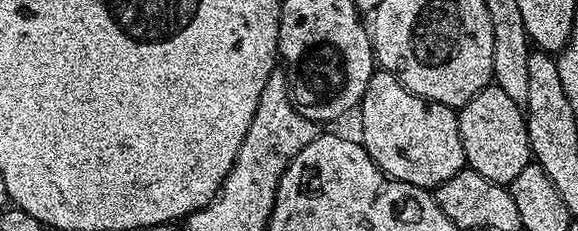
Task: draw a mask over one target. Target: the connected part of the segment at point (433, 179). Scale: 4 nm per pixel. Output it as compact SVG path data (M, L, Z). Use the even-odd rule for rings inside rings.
M382 68L373 72L360 100L359 113L364 149L387 177L432 191L465 168L457 110L414 95L393 73Z

